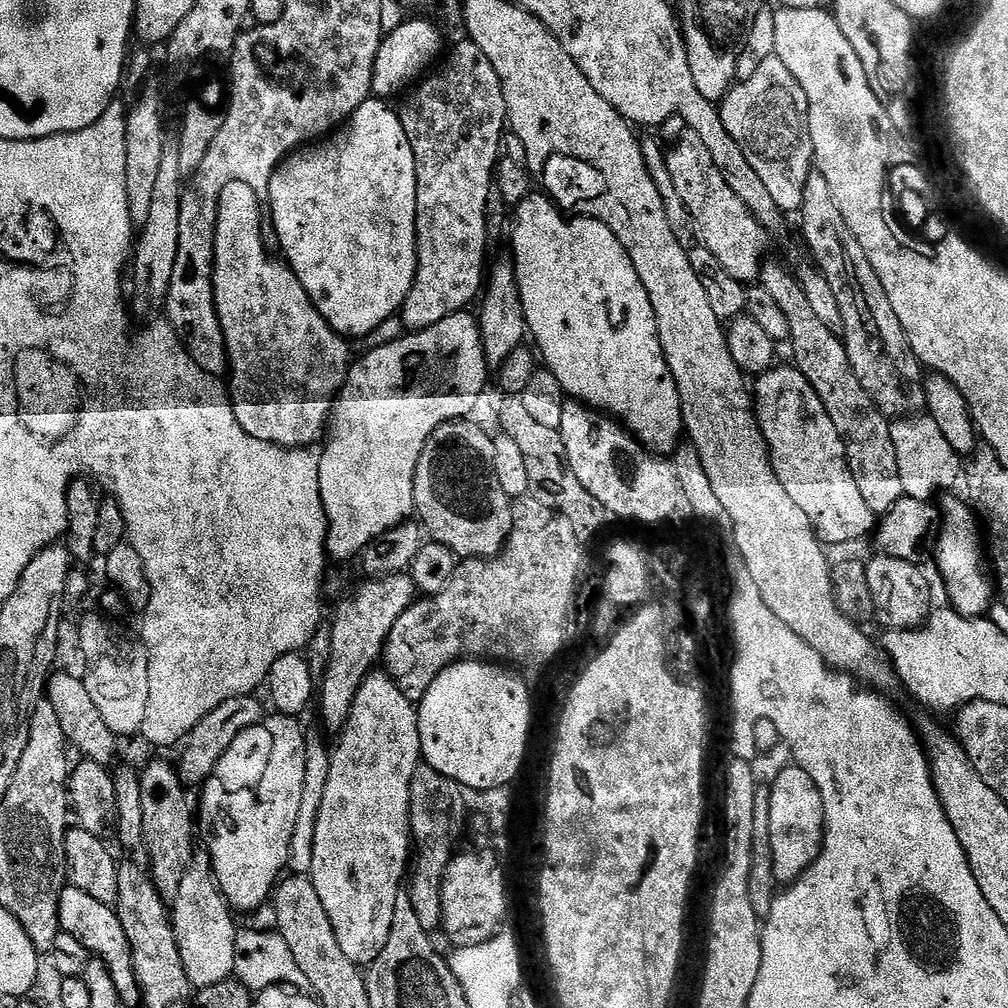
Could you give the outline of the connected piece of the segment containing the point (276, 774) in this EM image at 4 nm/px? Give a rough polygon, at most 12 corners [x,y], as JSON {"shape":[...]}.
{"shape":[[269,715],[202,788],[198,828],[237,913],[292,856],[308,746]]}

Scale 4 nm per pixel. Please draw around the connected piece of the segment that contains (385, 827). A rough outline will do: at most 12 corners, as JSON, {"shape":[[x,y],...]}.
{"shape":[[373,670],[331,753],[310,879],[378,958],[412,843],[417,705]]}

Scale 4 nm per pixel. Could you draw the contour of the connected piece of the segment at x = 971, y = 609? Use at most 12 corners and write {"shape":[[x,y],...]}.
{"shape":[[971,503],[938,504],[934,549],[947,603],[984,618],[994,584]]}

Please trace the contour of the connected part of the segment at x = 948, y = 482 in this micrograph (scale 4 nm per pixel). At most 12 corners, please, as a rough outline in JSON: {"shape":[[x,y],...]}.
{"shape":[[928,414],[892,424],[904,495],[955,489],[961,457]]}

